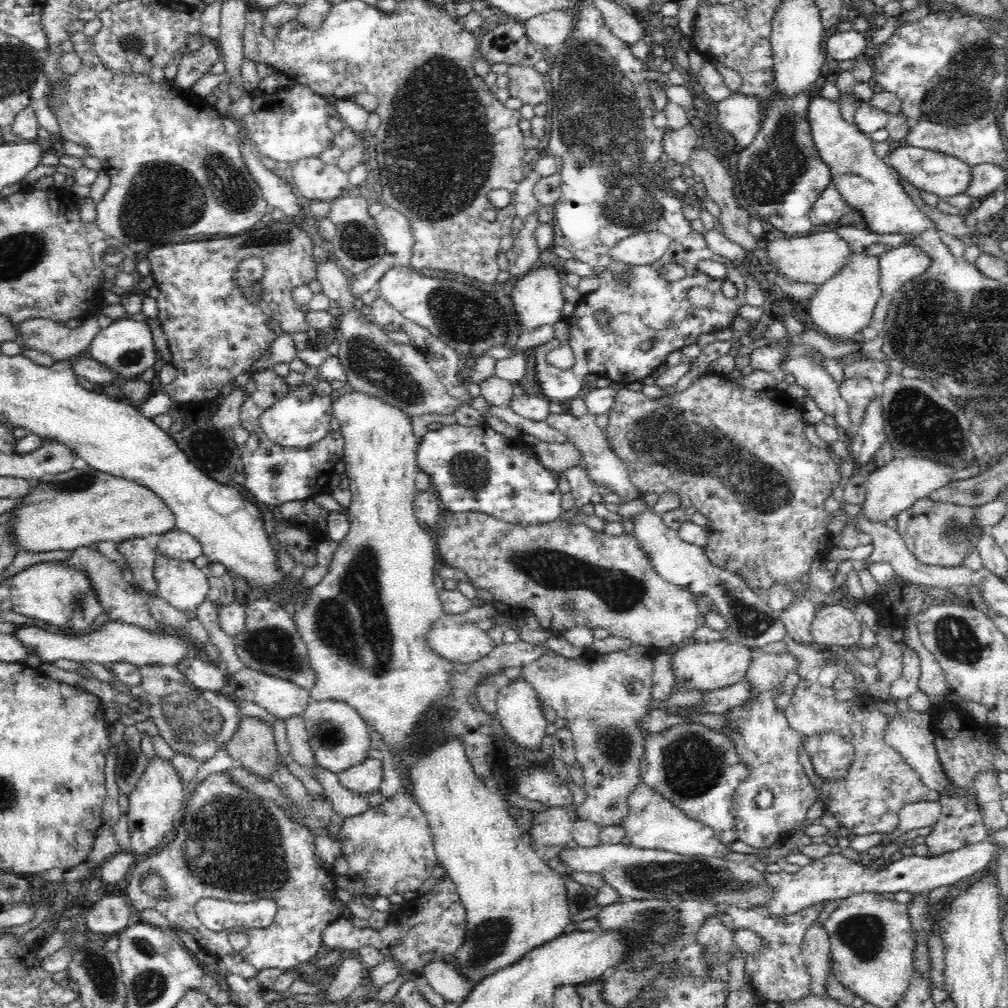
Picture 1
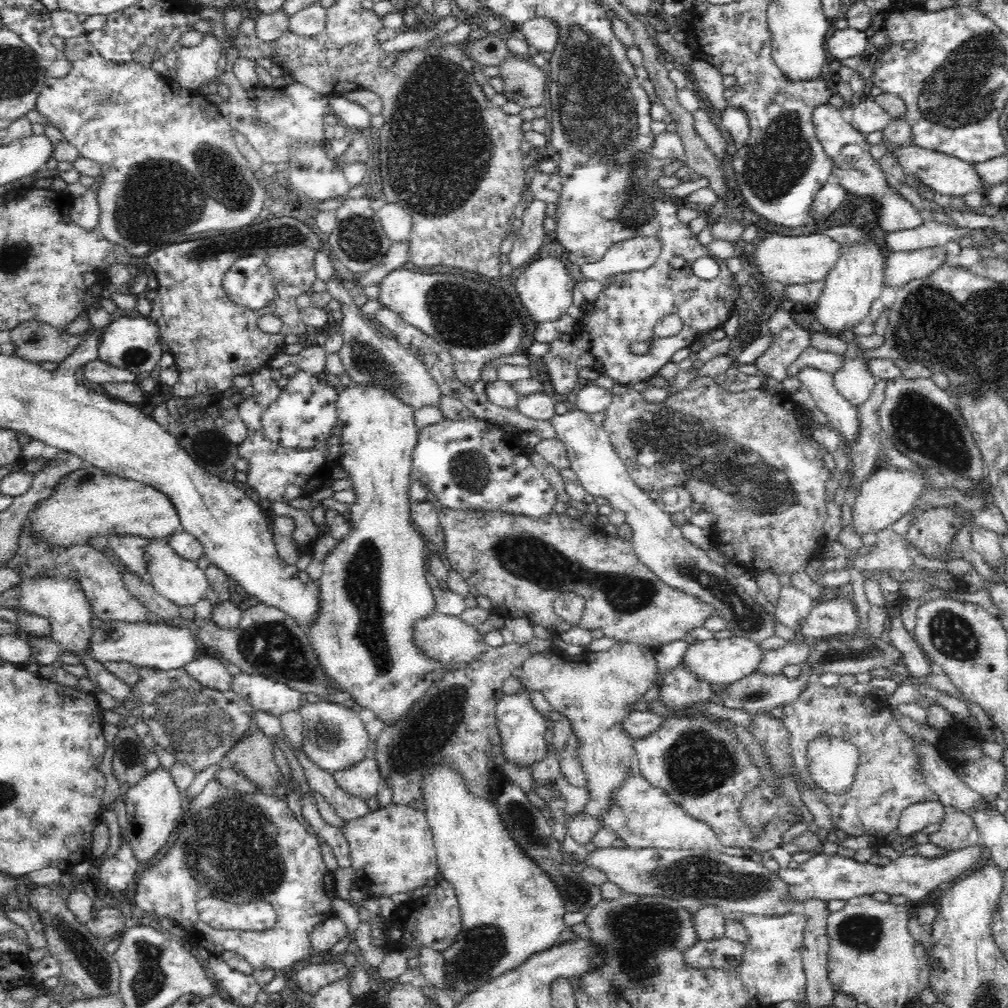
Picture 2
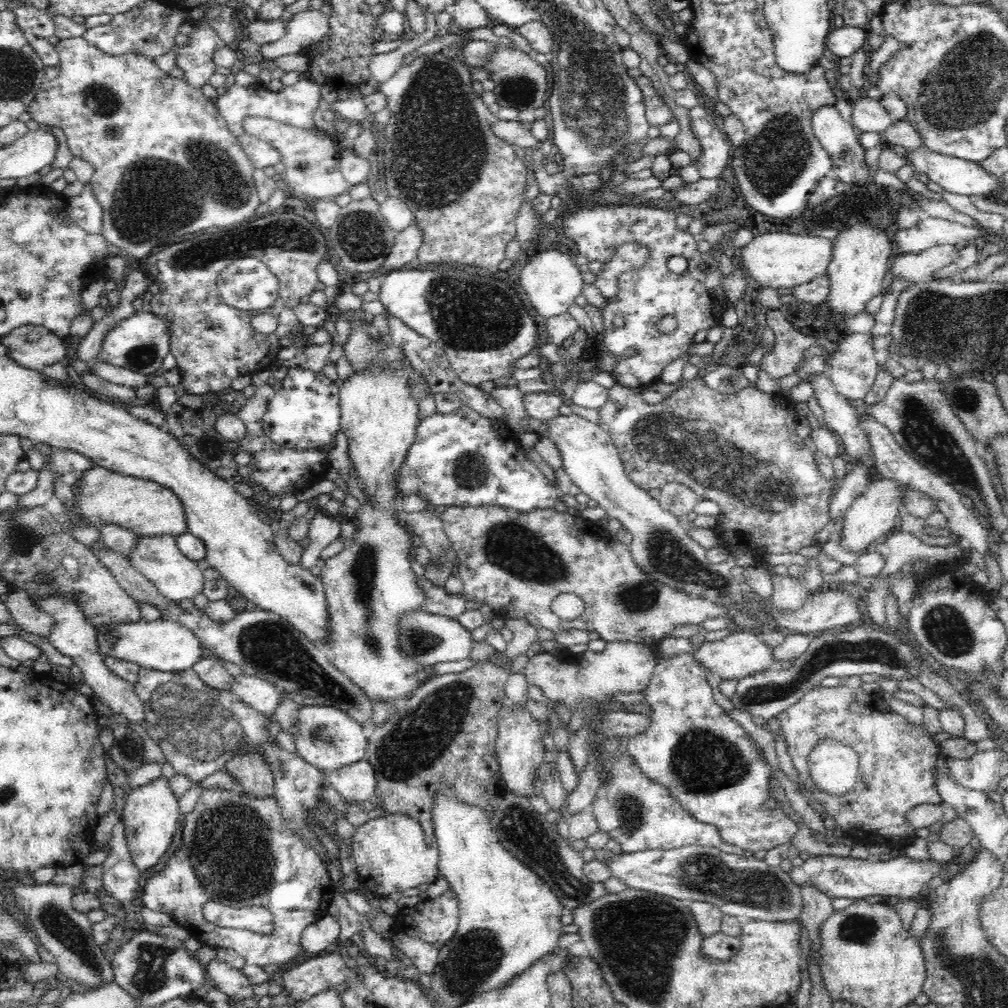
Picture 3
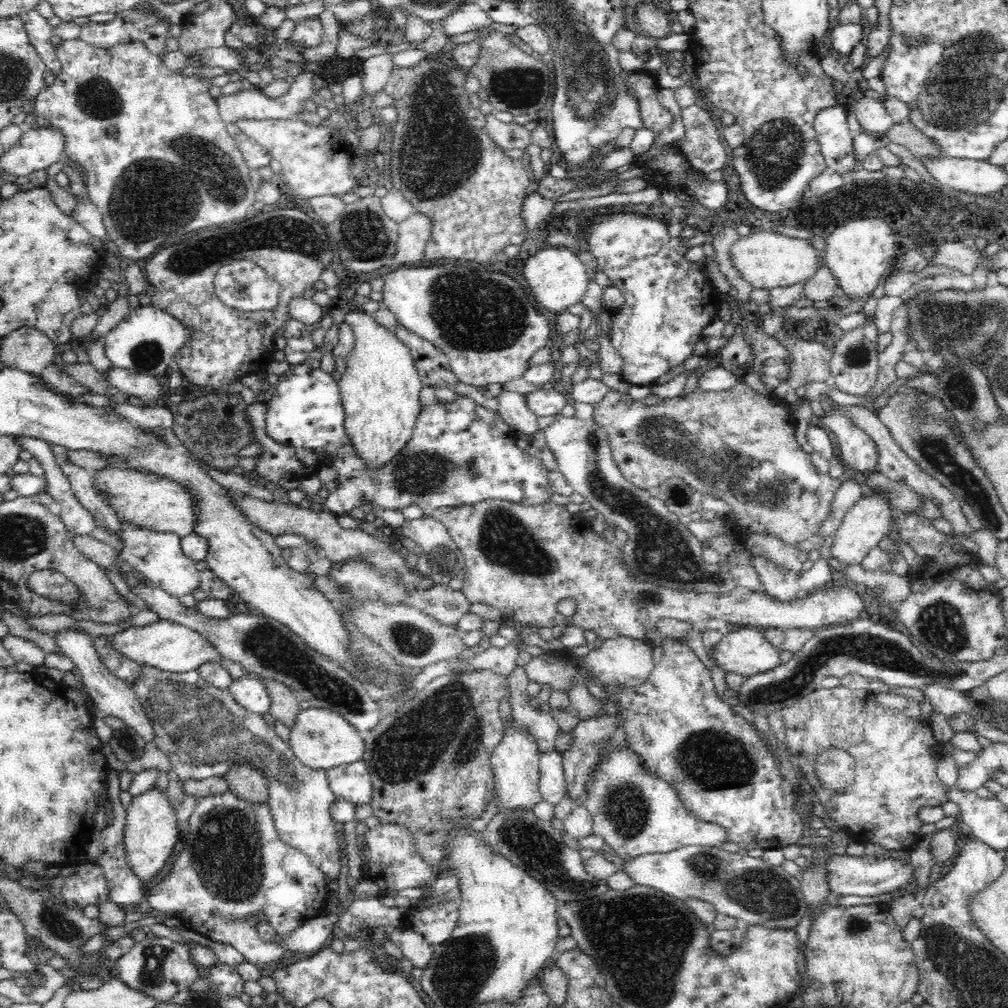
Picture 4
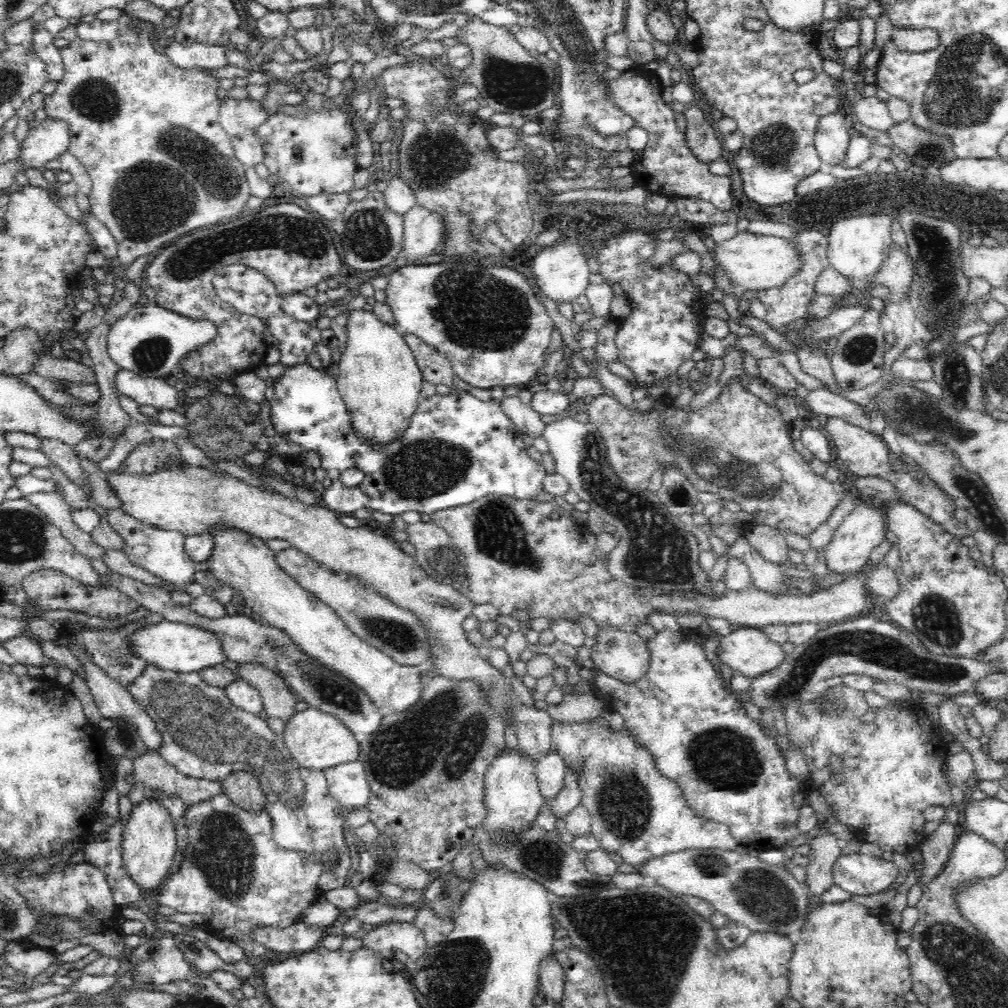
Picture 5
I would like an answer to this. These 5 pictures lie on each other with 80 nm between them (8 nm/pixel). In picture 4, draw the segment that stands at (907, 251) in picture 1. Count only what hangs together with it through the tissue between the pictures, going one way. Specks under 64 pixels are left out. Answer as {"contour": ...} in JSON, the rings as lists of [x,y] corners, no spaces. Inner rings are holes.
{"contour":[[[946,240],[935,248],[933,259],[930,264],[934,266],[948,266],[948,268],[956,268],[963,274],[972,274],[976,270],[976,266],[981,264],[982,270],[988,269],[990,257],[986,255],[980,261],[980,252],[975,246],[963,245],[959,240]]]}

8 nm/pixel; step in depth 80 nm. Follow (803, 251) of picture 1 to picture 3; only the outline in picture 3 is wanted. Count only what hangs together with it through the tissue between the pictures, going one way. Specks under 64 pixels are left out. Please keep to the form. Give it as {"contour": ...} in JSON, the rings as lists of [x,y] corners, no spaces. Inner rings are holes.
{"contour":[[[773,230],[758,234],[742,250],[743,273],[752,276],[758,284],[773,289],[795,287],[827,274],[829,260],[832,258],[832,239],[808,235],[808,232],[792,230]]]}

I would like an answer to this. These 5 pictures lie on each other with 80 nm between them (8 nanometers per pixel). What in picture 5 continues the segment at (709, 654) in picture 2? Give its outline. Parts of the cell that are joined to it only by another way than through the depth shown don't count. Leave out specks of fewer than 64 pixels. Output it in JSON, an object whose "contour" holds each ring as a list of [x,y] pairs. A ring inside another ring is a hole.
{"contour":[[[739,627],[719,639],[717,656],[729,672],[738,671],[750,679],[778,668],[789,651],[772,642],[760,629]]]}

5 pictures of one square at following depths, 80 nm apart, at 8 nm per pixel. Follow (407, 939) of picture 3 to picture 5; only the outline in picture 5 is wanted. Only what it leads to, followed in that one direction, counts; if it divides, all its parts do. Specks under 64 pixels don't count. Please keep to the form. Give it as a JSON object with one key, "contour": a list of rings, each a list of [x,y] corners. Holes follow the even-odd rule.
{"contour":[[[409,922],[382,923],[365,929],[359,937],[364,947],[386,959],[393,959],[395,955],[392,950],[396,950],[407,954],[408,960],[416,963],[418,959],[424,958],[424,952],[429,948],[424,933]]]}

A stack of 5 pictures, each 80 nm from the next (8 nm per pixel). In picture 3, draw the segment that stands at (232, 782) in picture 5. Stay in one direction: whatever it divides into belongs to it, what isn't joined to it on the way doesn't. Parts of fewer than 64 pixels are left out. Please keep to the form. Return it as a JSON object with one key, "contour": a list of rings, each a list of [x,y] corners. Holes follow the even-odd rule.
{"contour":[[[242,752],[225,766],[228,776],[239,784],[237,789],[245,796],[268,798],[274,794],[274,775],[264,757],[255,752]]]}

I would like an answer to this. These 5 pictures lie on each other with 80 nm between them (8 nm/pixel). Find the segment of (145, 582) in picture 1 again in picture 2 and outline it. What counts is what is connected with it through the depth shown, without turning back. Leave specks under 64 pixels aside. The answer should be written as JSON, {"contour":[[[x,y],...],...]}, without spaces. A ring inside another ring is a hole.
{"contour":[[[106,534],[112,554],[117,555],[127,566],[128,571],[142,580],[149,581],[149,573],[145,565],[145,548],[149,543],[156,543],[157,539],[123,534]]]}

